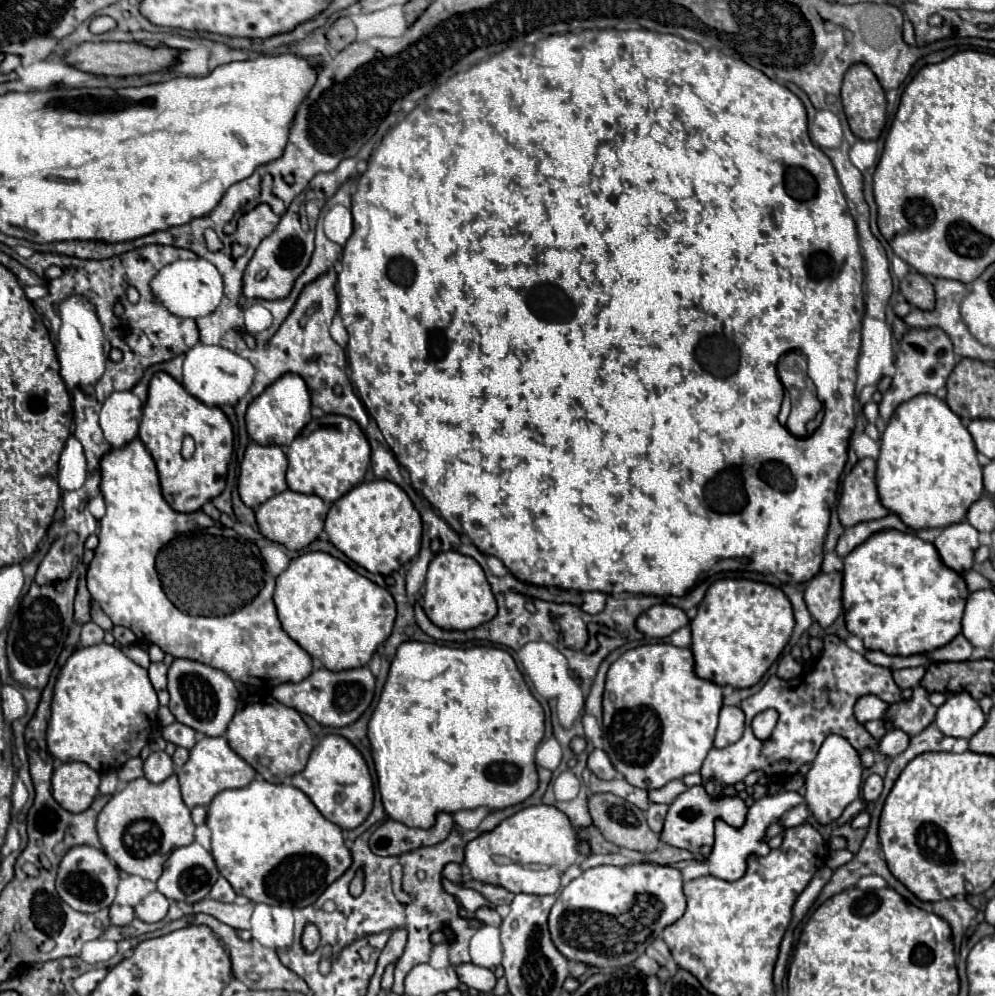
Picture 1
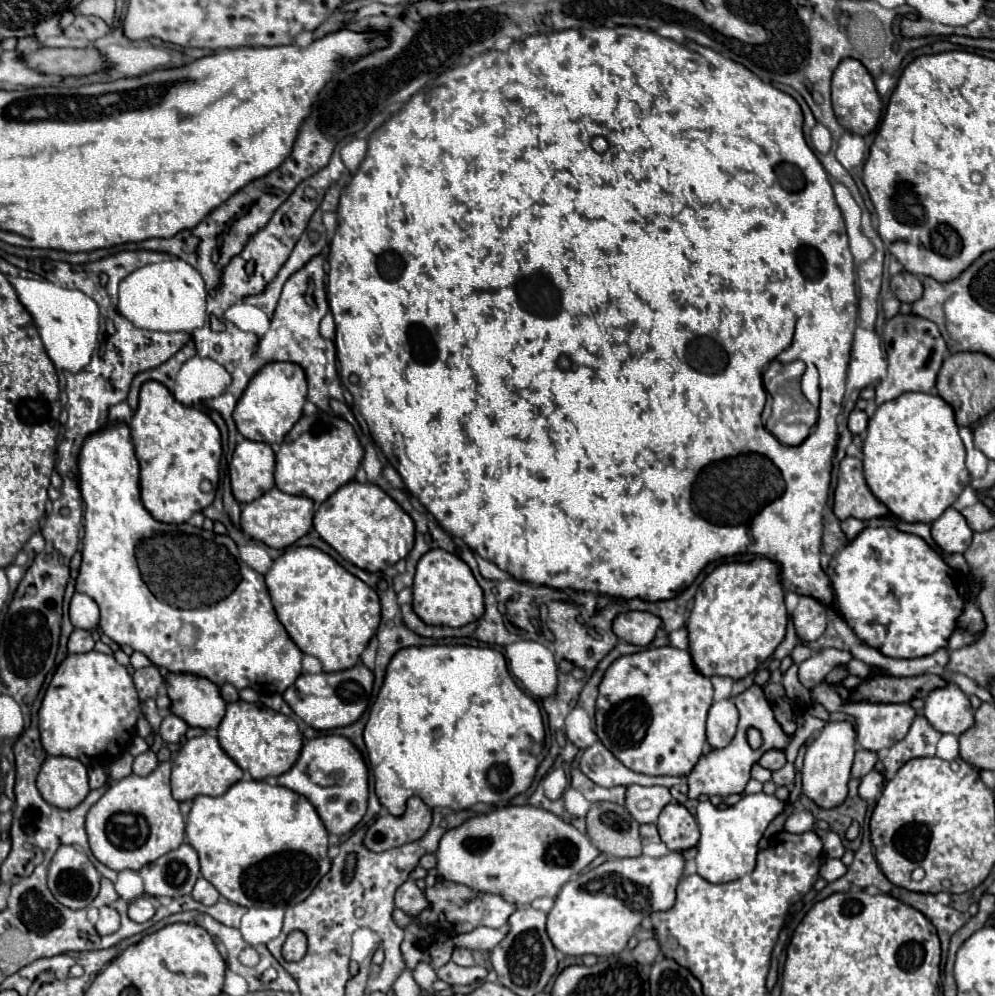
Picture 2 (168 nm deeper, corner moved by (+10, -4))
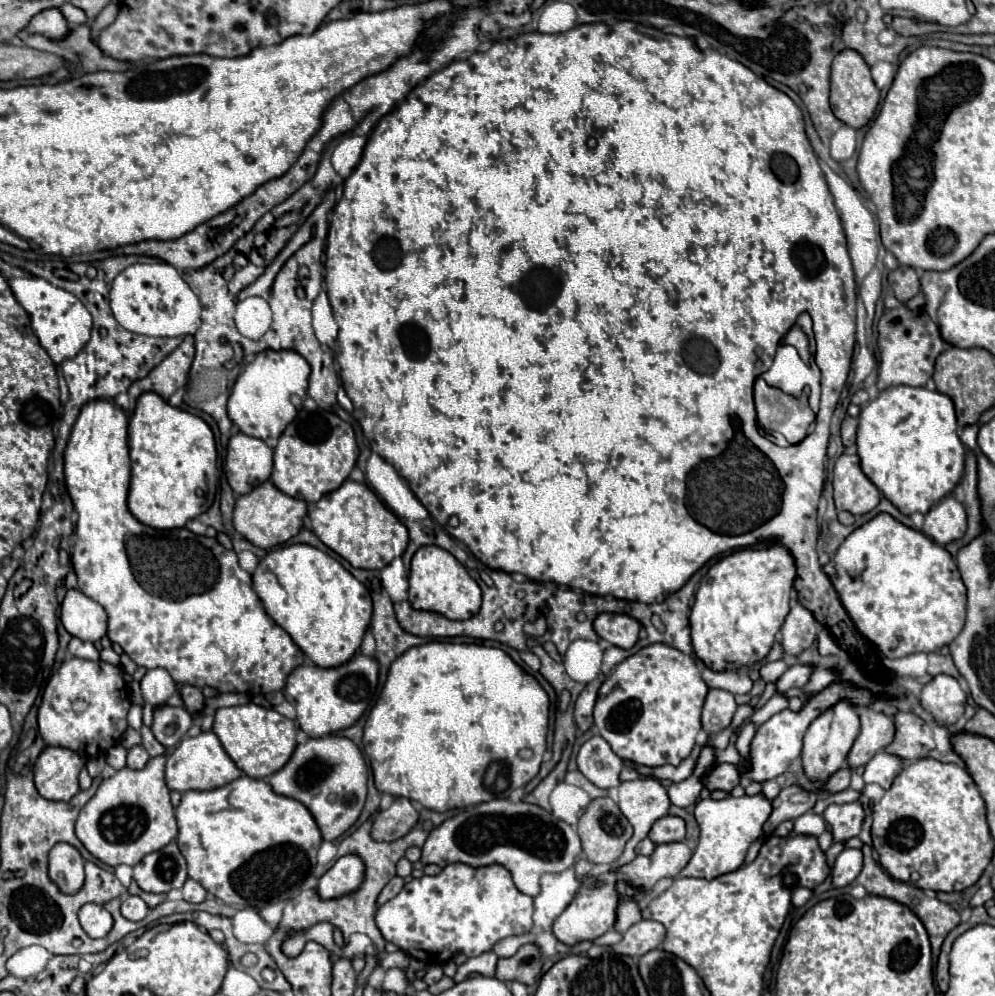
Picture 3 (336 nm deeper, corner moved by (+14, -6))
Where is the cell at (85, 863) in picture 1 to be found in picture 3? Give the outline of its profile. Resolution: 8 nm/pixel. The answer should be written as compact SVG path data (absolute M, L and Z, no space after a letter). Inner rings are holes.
M59 842L49 852L49 878L63 894L77 894L85 884L85 860L65 842Z

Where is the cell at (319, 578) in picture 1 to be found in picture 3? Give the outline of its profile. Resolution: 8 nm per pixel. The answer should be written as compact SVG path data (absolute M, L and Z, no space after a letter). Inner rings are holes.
M309 544L275 548L253 572L253 588L267 614L317 666L337 668L359 650L373 614L371 594L329 554Z

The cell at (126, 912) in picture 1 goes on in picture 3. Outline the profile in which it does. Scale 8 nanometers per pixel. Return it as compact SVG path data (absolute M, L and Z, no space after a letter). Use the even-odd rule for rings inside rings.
M85 904L79 910L79 922L91 938L105 938L113 928L111 914L99 904Z

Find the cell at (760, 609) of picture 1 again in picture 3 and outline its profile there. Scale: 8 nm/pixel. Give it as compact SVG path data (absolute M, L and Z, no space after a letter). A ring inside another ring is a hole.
M783 544L763 550L737 550L713 564L699 584L689 616L695 656L715 672L761 662L789 612L793 580L795 560Z

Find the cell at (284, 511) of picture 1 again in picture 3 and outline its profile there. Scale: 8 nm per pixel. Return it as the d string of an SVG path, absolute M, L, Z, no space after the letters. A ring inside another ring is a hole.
M271 480L255 486L249 494L239 496L235 502L235 512L233 512L233 524L239 534L243 534L251 544L259 548L275 548L291 540L301 528L303 528L303 518L307 516L307 502L299 498L291 498L277 490Z

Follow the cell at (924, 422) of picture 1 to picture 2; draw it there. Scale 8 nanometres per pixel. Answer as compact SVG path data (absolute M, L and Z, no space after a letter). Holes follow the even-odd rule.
M905 392L895 400L883 402L867 424L867 438L863 442L863 472L871 492L897 518L905 522L933 522L933 518L939 518L941 510L951 506L971 482L965 468L965 446L959 436L953 408L941 396L925 392Z

